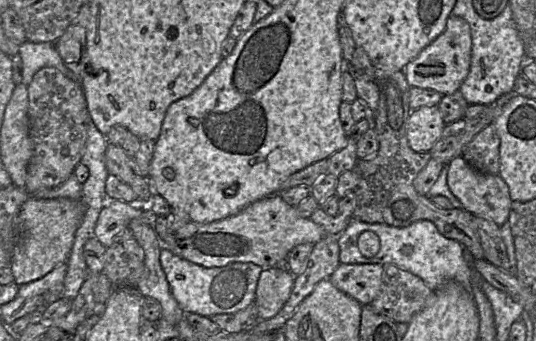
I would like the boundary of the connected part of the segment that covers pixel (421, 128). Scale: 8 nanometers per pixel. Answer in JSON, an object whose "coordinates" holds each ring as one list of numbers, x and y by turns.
{"coordinates":[[438,105,412,110,407,123,409,147,415,152,430,152,445,126]]}

